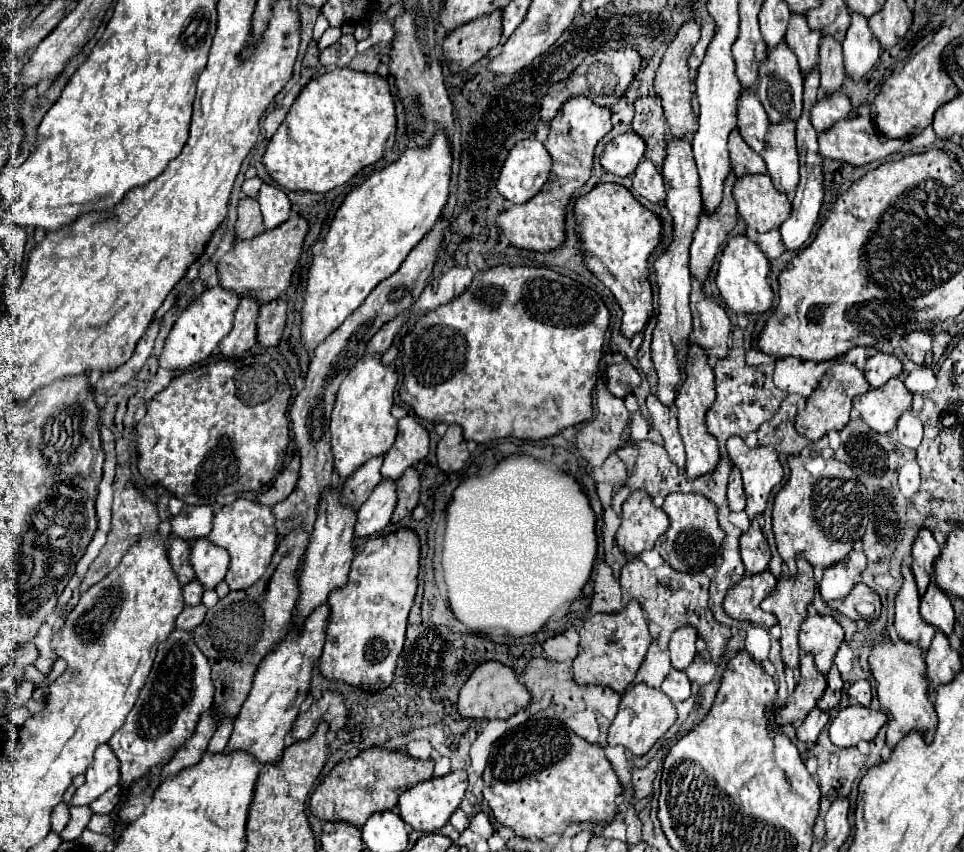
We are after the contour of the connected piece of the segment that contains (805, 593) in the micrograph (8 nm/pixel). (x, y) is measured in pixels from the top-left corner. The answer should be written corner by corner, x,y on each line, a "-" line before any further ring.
799,558
797,560
797,568
799,568
797,578
781,578
777,582
777,588
763,602
763,610
775,614
777,620
779,620
779,626
781,626
781,640
779,640
781,642
781,656
783,656
785,666
793,668
795,676
799,676
799,670
797,670
799,668
797,638
799,638
799,632
801,632
801,624
807,618
807,606
811,604
813,594
815,594
815,582
813,582
813,568
811,568
811,564
807,564
807,560
803,560
803,558

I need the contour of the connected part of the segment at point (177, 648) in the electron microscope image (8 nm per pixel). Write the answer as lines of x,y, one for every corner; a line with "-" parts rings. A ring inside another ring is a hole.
175,628
167,640
159,644
153,670
141,688
135,708
129,712
125,724
109,740
111,750
121,762
121,786
131,786
149,768
159,762
169,762
173,752
193,734
199,714
209,710
213,702
211,668
191,632

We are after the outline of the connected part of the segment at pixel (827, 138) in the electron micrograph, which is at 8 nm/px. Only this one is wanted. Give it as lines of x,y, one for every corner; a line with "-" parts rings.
857,116
857,118
843,120
843,124
837,124
835,128
831,128
831,132
819,134
819,154
823,158
843,160
853,166
863,166
863,164
869,164
869,162
875,162
879,158
887,158
887,156
899,152
901,146
905,146
909,140
911,140
911,136
895,138
895,140
885,138
879,134
871,116

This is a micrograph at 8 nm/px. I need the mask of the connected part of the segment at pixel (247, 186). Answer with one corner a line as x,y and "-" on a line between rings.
251,178
251,180
245,180
245,182
243,182
241,190
243,190
243,194
245,194
245,196
253,196
253,198
255,198
255,196
259,194
261,184
263,184
263,180
261,180
261,178

